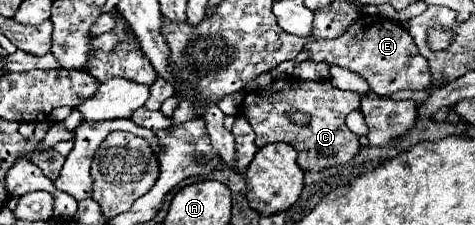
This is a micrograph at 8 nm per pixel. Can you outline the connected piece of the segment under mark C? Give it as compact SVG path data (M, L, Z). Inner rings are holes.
M281 78L273 80L267 88L249 92L243 100L243 116L253 126L257 138L255 144L261 148L271 142L287 142L297 150L297 162L305 172L319 172L331 166L345 164L359 154L359 138L353 134L347 124L345 116L359 108L361 96L357 92L343 92L333 88L331 82L303 82L295 78ZM301 112L309 120L305 126L297 126L291 122L289 114Z

